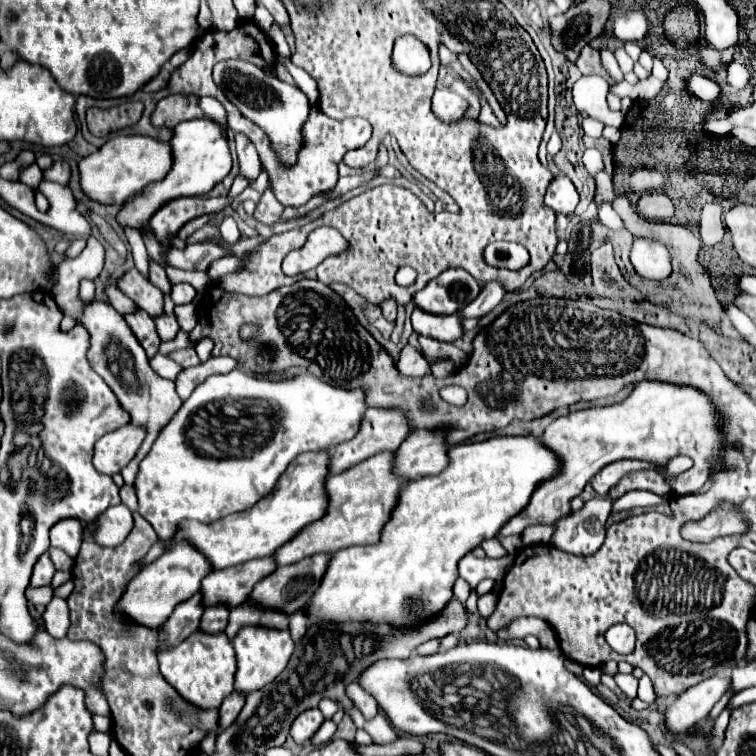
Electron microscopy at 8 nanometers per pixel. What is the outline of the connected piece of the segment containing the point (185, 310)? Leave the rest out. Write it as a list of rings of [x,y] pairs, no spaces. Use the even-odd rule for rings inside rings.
[[[185,304],[185,306],[175,306],[175,318],[179,322],[179,328],[183,332],[191,332],[197,324],[197,310],[195,304]]]

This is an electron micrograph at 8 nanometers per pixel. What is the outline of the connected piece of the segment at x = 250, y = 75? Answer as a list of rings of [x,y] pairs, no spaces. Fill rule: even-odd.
[[[221,60],[221,62],[217,62],[213,66],[213,80],[223,90],[227,100],[231,100],[245,118],[253,120],[269,134],[273,148],[279,154],[279,160],[285,166],[295,164],[297,150],[301,148],[299,128],[301,128],[303,120],[307,118],[307,112],[311,106],[305,92],[293,84],[281,82],[275,76],[267,76],[261,68],[257,68],[255,64],[245,62],[245,60]],[[281,106],[283,106],[283,114],[281,114]]]

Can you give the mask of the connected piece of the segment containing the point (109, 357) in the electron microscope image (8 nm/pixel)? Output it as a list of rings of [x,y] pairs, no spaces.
[[[95,300],[95,302],[87,304],[85,310],[83,310],[81,324],[91,334],[91,352],[89,352],[87,358],[91,360],[93,370],[97,370],[97,374],[113,390],[121,408],[129,412],[129,416],[131,416],[129,424],[141,426],[147,432],[139,452],[135,454],[135,458],[121,470],[121,476],[123,476],[125,484],[133,484],[139,462],[145,458],[145,454],[149,452],[149,448],[151,448],[153,440],[157,438],[159,430],[173,418],[173,414],[179,410],[183,400],[177,396],[173,380],[161,378],[157,372],[153,372],[143,346],[137,342],[135,334],[131,332],[131,328],[123,320],[123,316],[119,312],[115,312],[115,308],[111,308],[107,302],[97,302]]]

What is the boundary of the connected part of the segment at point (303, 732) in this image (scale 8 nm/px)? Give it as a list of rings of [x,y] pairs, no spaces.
[[[311,708],[311,710],[307,710],[307,712],[301,712],[297,718],[295,718],[295,722],[293,722],[293,726],[291,726],[291,736],[293,736],[293,740],[299,744],[299,746],[303,746],[303,744],[307,744],[313,736],[315,736],[315,732],[319,730],[319,726],[323,724],[323,714],[317,710],[317,708]]]

